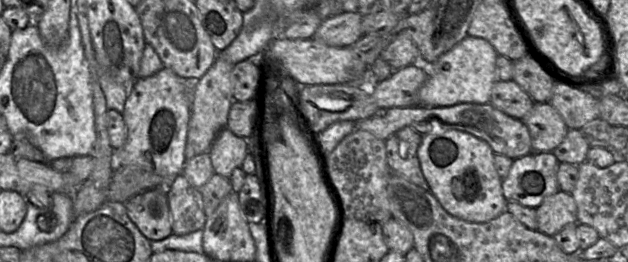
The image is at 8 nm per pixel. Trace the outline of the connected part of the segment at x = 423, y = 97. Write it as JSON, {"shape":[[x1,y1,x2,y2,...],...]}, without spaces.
{"shape":[[467,35,452,49,442,54,428,69,428,77,418,92,418,105,425,107,452,106,460,103,484,104,490,102,491,89,496,81,498,53,485,39]]}

